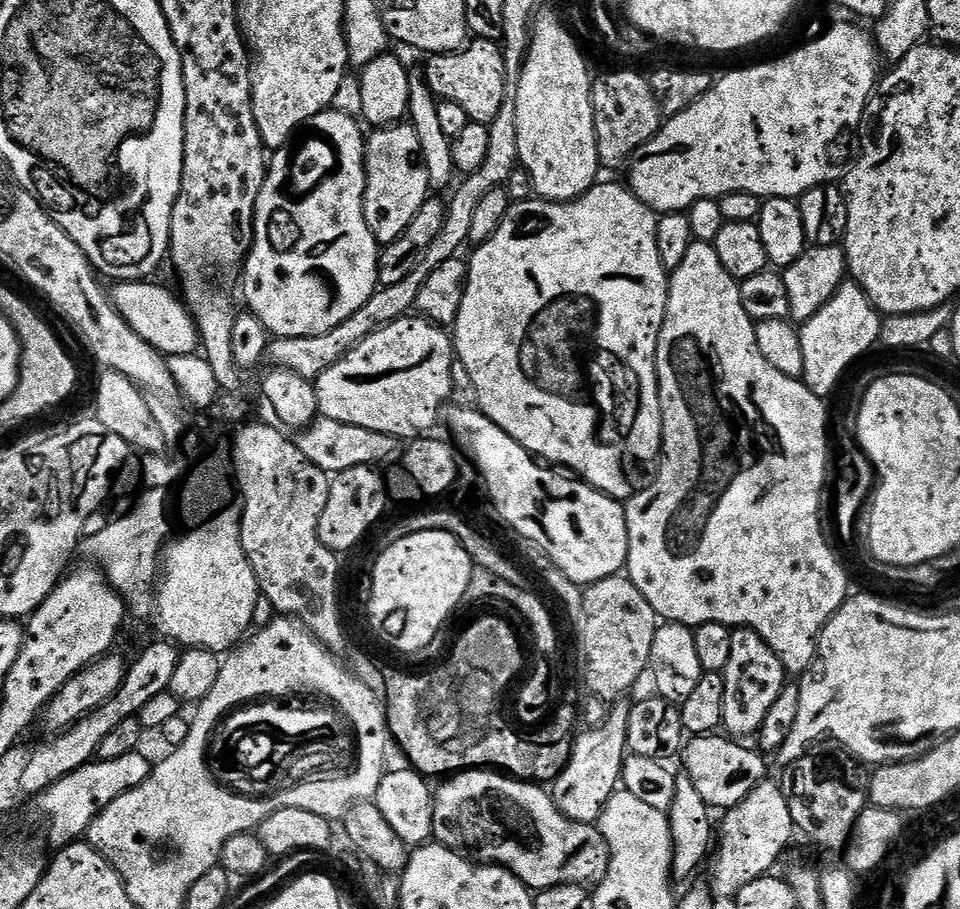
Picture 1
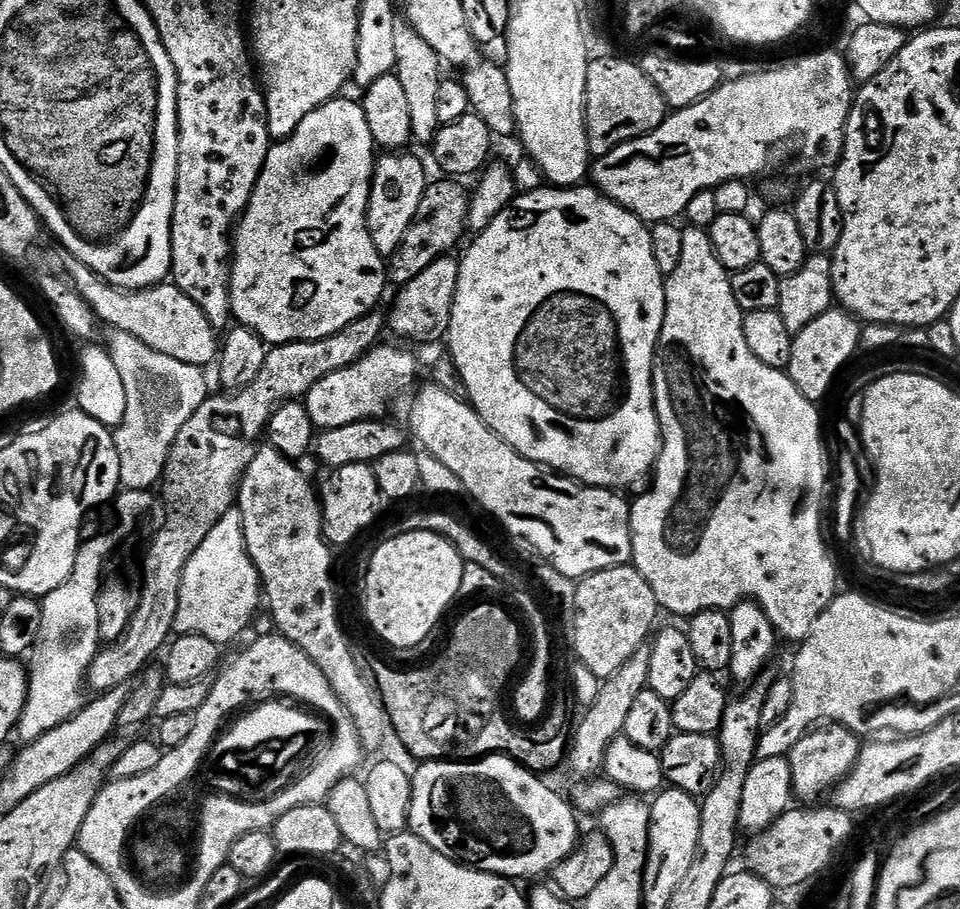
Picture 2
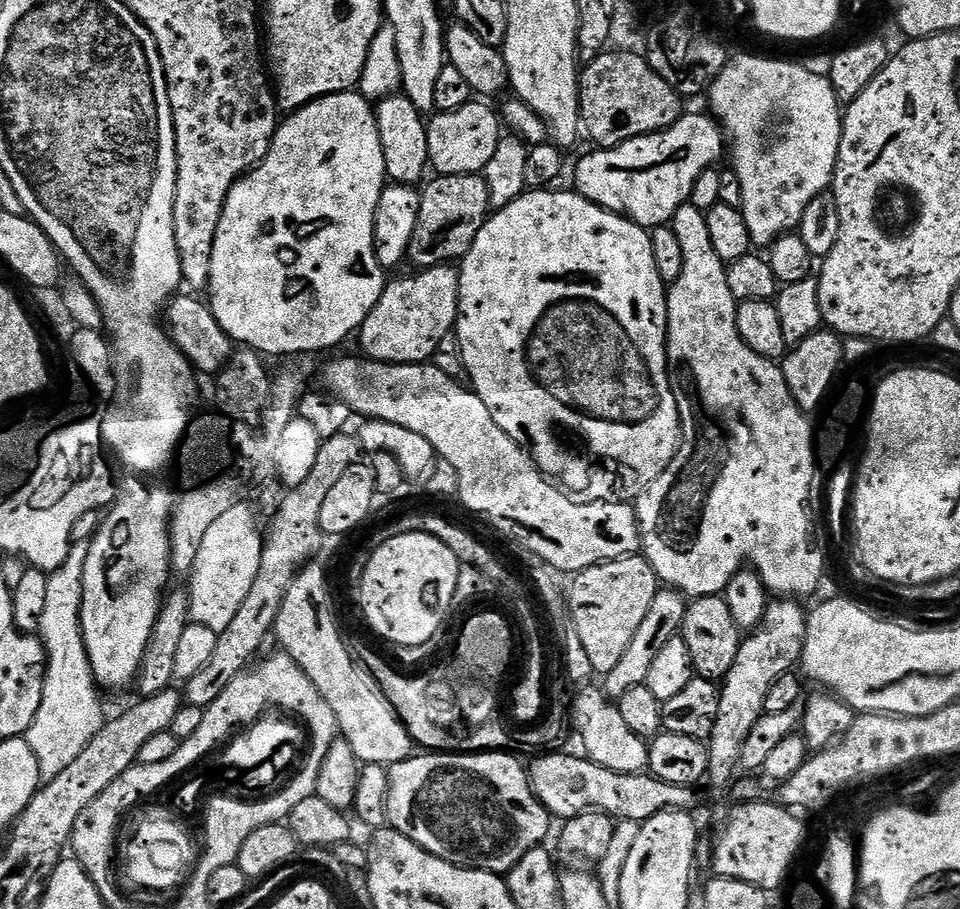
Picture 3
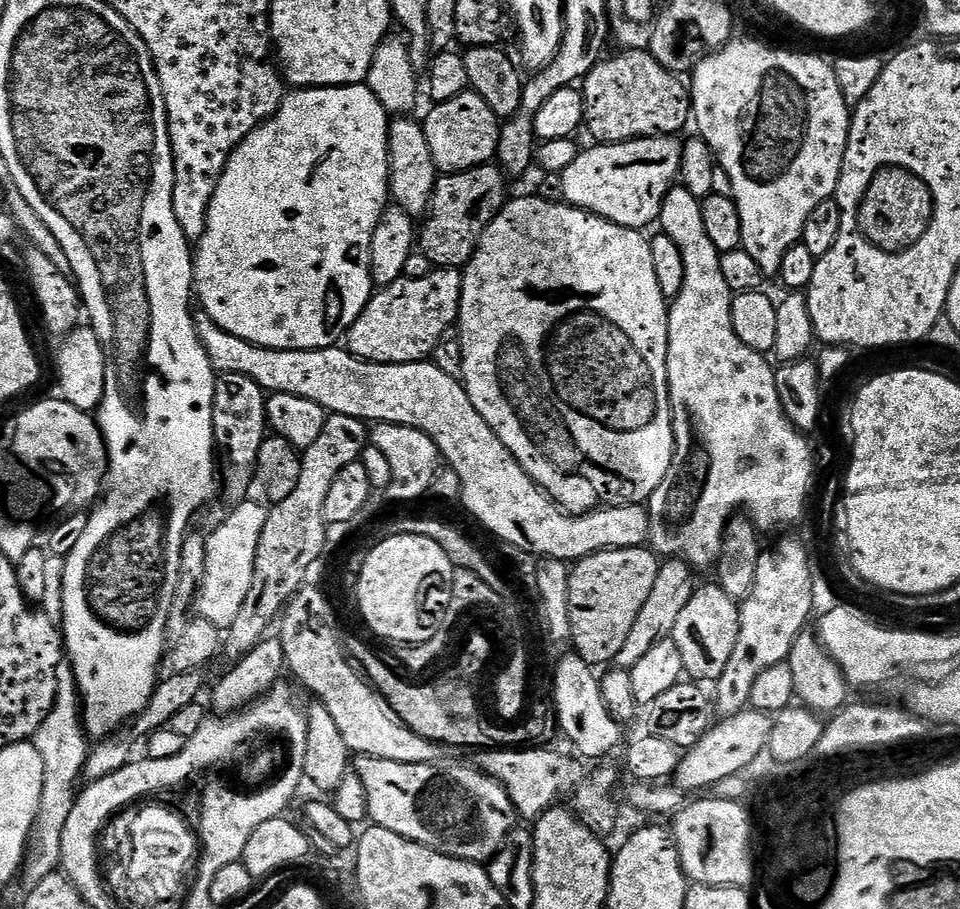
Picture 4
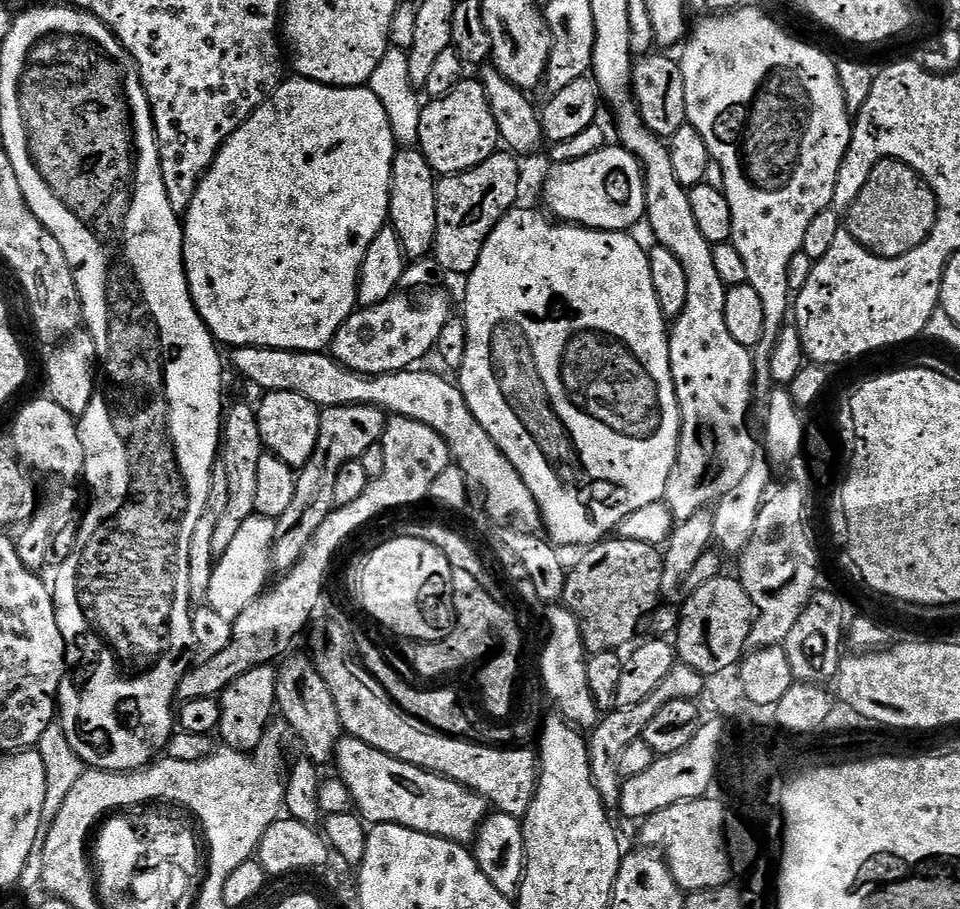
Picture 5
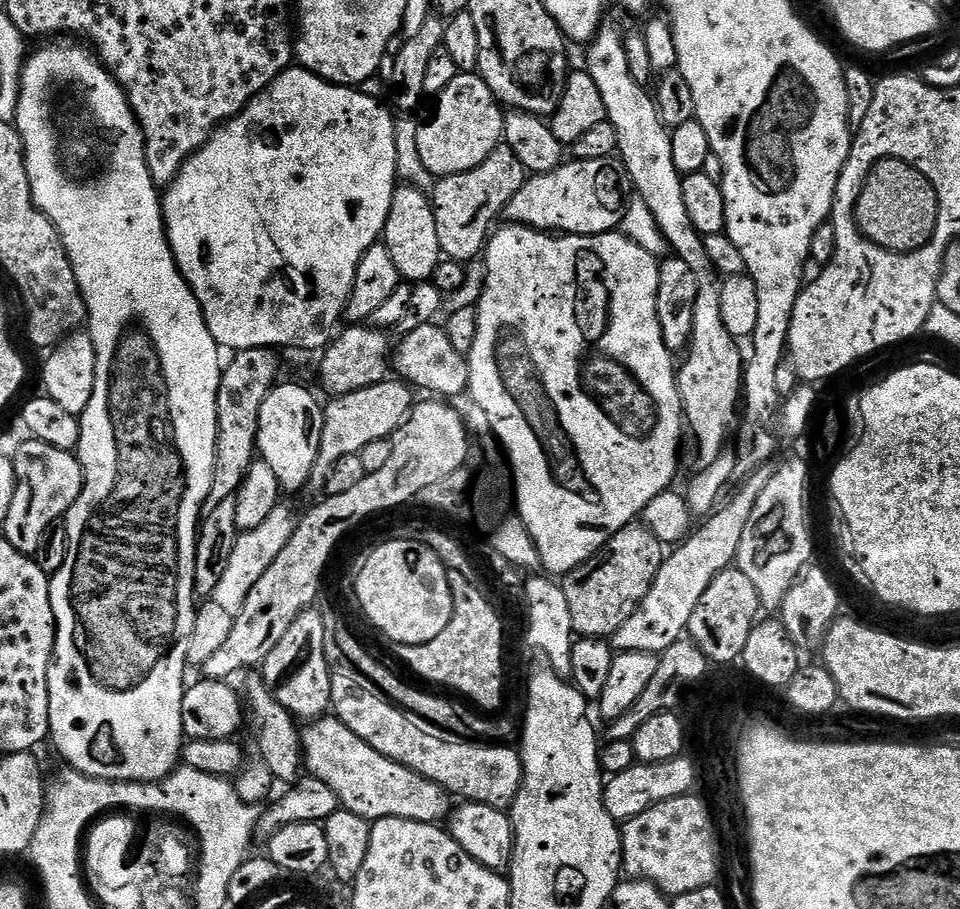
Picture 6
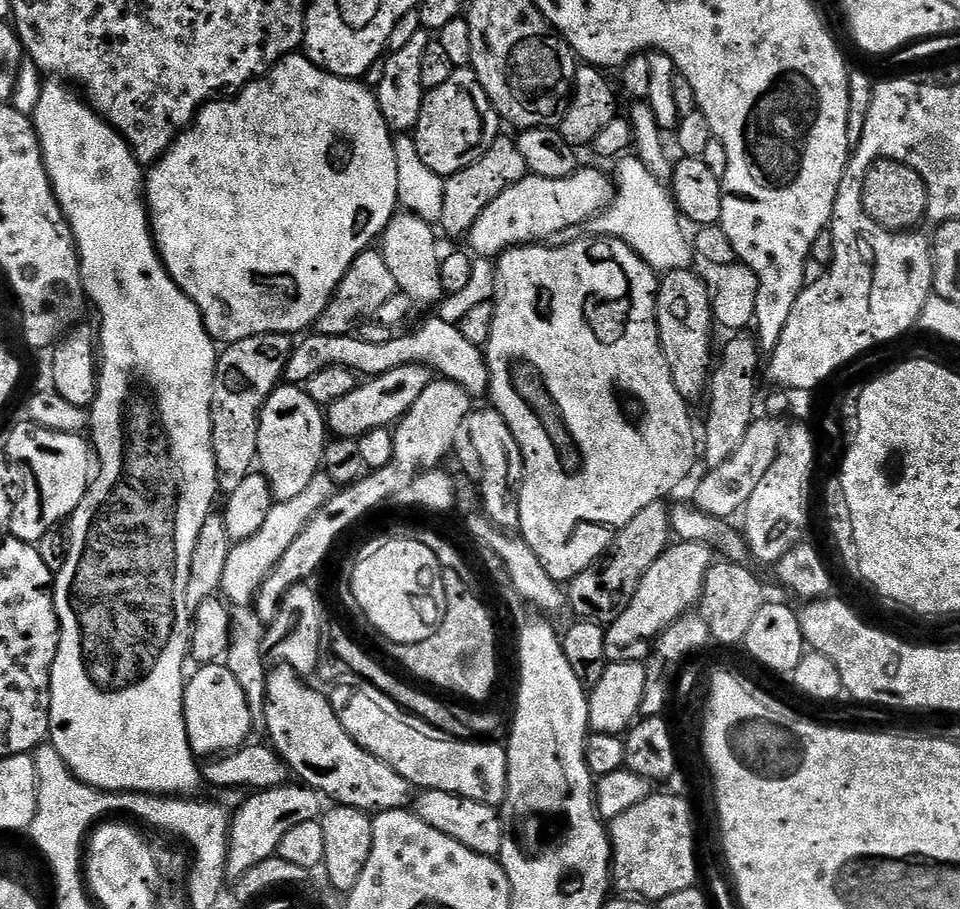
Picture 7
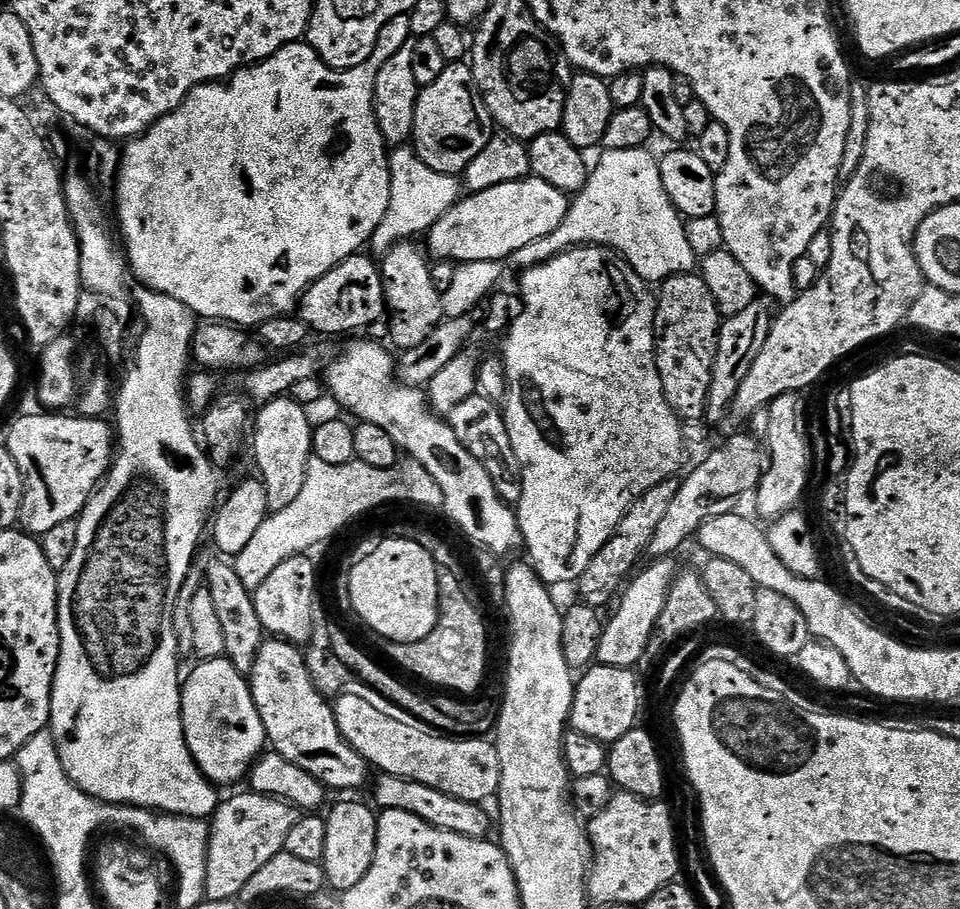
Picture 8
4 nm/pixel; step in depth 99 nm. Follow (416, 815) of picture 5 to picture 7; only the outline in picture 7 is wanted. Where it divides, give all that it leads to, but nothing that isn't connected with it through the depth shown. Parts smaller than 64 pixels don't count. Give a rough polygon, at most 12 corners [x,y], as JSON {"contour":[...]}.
{"contour":[[268,672],[271,747],[297,781],[369,814],[406,778],[342,730],[331,699]]}

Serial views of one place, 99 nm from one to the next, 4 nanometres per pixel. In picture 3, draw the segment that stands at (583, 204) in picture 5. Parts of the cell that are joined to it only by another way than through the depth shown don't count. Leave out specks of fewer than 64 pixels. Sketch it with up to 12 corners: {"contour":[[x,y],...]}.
{"contour":[[711,115],[592,150],[575,191],[663,228],[719,165]]}

